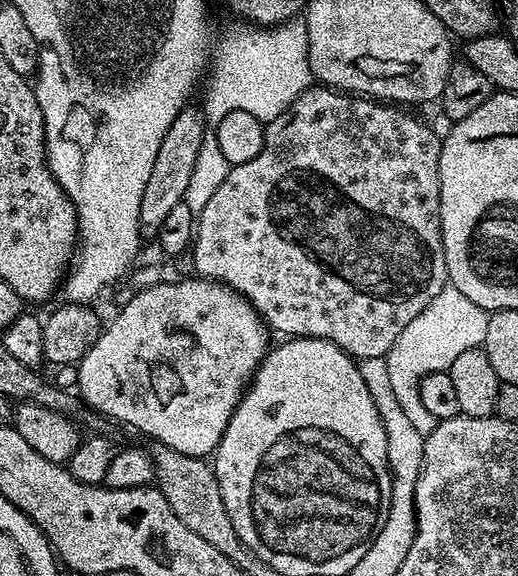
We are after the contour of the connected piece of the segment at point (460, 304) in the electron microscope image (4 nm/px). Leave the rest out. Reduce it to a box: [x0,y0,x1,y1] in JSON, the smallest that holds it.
[384,284,488,415]

